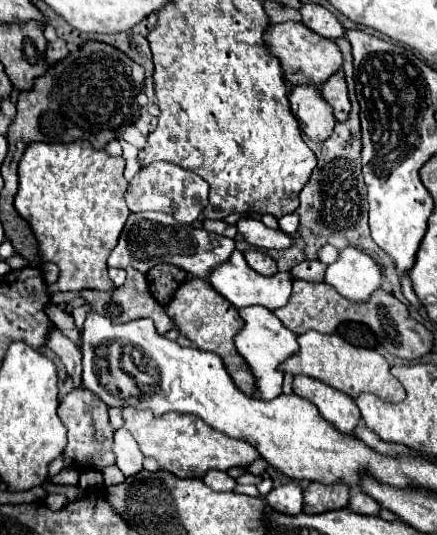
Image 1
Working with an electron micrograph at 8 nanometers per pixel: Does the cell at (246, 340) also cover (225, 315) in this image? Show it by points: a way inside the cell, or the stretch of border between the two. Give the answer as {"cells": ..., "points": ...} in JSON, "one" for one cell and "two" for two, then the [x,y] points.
{"cells":"two","points":[[238,310],[241,319],[244,321],[245,328],[235,337],[235,347],[239,355],[247,361],[247,365],[251,368],[256,379]]}

